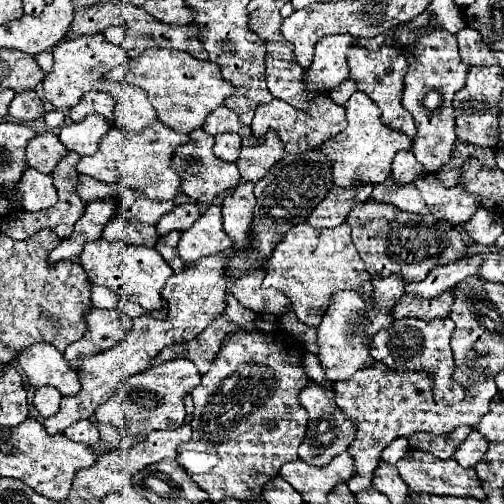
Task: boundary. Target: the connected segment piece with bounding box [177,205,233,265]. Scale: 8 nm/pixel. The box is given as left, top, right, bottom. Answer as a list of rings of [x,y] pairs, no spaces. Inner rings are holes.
[[[211,205],[195,223],[195,227],[181,233],[179,255],[187,265],[193,265],[201,257],[215,255],[233,247],[233,239],[223,229],[221,205]]]

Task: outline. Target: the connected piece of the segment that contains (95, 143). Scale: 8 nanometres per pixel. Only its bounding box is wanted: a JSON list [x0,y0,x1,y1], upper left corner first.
[61,115,111,155]

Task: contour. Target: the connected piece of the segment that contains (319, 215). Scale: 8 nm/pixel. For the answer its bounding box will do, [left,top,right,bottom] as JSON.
[307,187,355,229]

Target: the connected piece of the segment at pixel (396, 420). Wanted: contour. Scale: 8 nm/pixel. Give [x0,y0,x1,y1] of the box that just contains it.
[335,363,497,493]

